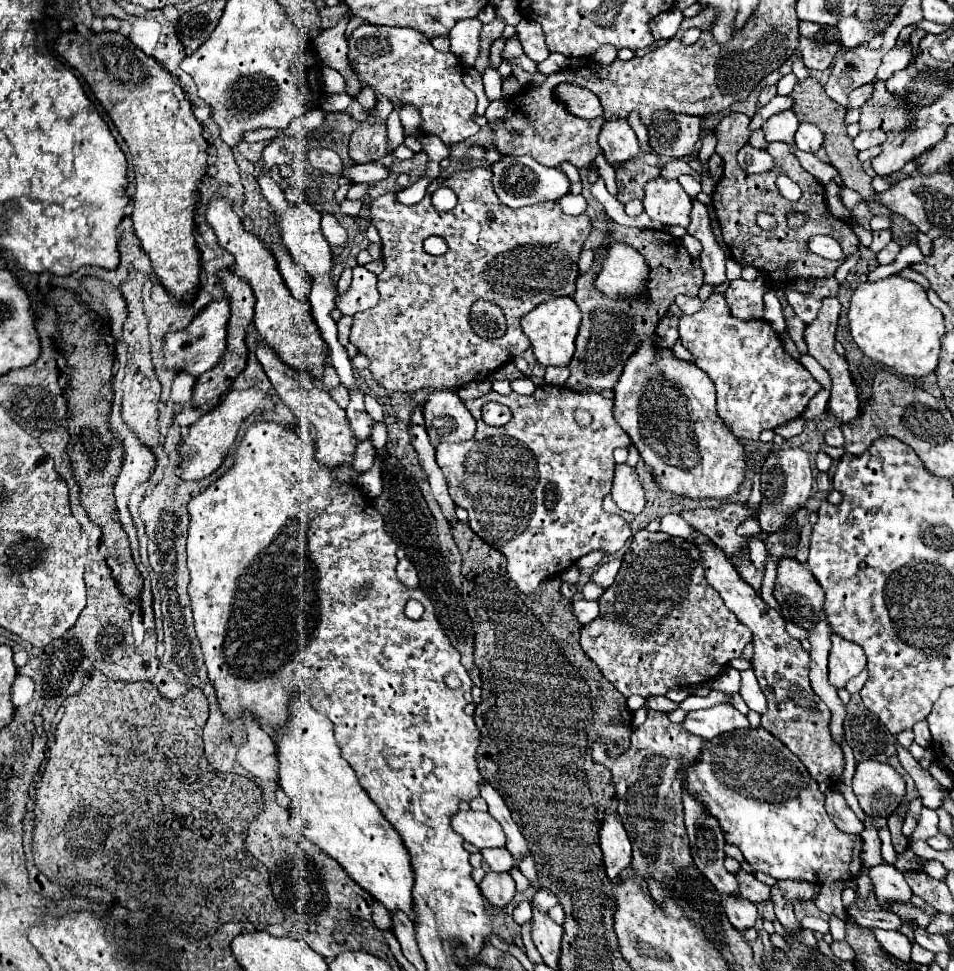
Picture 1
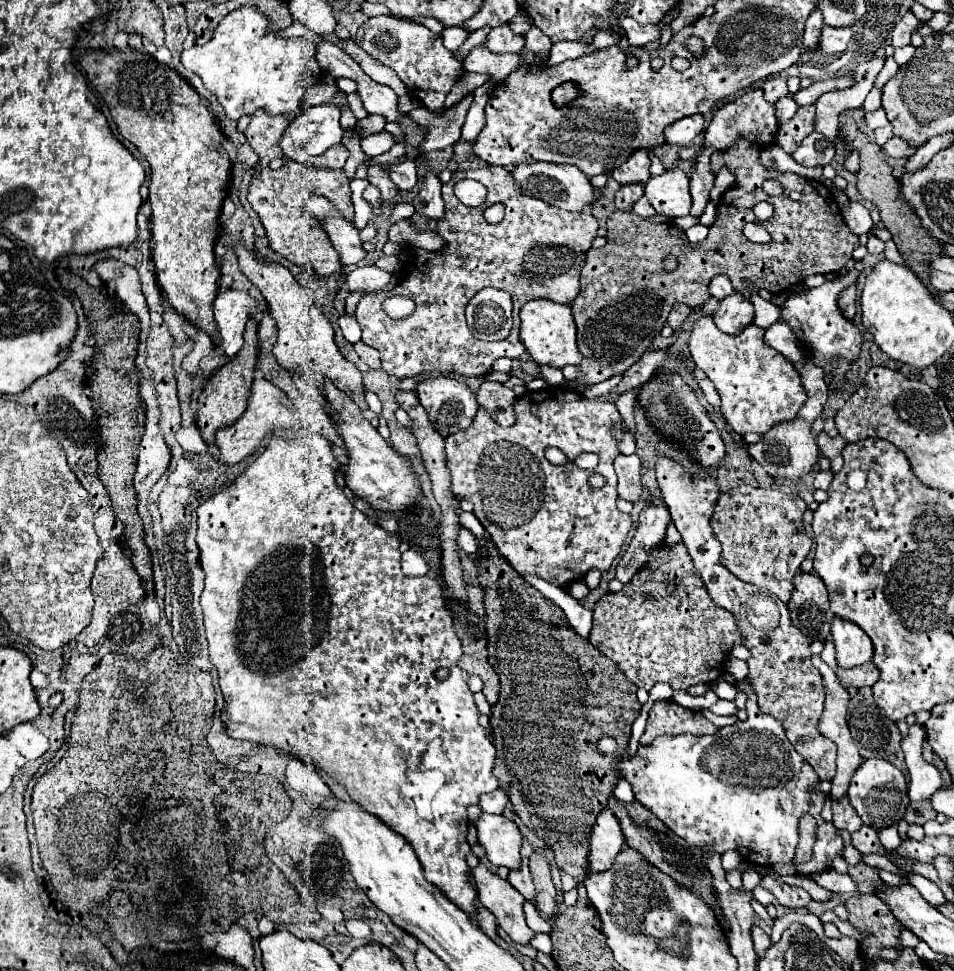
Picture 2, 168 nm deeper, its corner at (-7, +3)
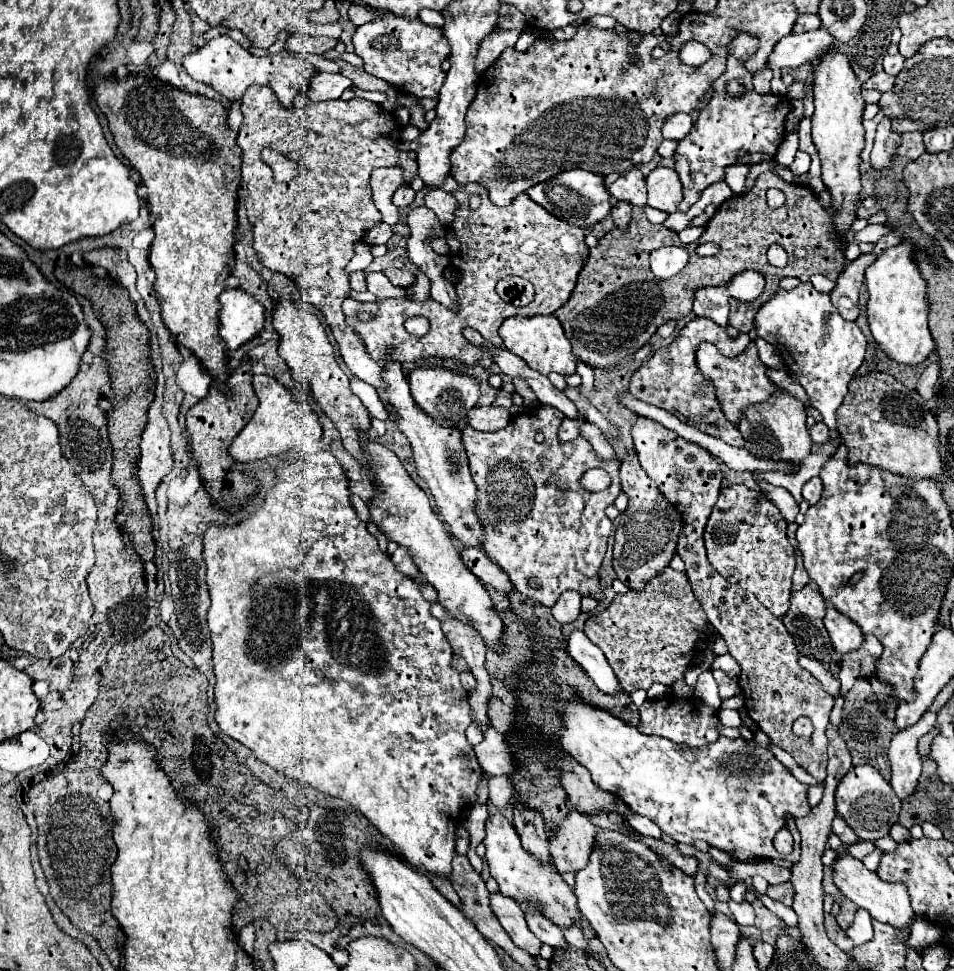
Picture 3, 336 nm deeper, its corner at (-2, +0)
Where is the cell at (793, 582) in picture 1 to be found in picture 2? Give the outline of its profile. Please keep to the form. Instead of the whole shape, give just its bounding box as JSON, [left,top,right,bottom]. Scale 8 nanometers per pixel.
[787,572,835,642]

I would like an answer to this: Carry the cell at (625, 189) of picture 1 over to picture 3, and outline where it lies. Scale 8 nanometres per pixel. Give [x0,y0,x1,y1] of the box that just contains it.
[612,201,632,229]

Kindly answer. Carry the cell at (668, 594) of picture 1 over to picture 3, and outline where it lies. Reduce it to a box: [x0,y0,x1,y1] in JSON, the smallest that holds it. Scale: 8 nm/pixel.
[584,567,710,691]

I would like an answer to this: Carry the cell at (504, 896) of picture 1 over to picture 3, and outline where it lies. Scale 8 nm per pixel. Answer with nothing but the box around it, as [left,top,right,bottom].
[490,893,540,955]

